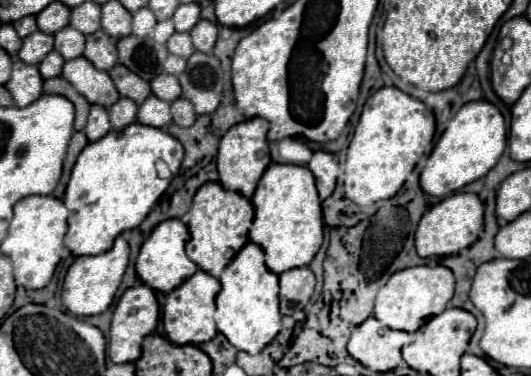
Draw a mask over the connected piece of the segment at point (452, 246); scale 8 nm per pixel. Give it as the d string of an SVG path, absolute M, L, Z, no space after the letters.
M469 192L453 194L423 214L417 234L415 234L417 254L421 258L457 254L459 250L471 246L479 238L481 228L483 228L483 204L481 204L479 196L469 194Z

